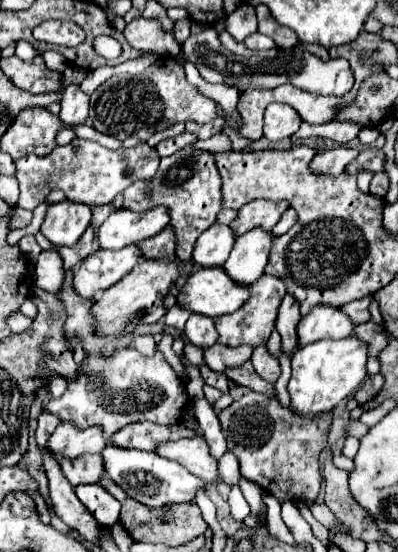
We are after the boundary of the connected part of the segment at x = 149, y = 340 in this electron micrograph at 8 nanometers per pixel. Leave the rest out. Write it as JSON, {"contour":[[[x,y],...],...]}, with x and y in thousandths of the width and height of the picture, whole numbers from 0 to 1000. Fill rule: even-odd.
{"contour":[[[382,605],[342,609],[342,612],[332,616],[332,623],[337,623],[337,630],[342,630],[342,634],[352,630],[362,645],[382,645],[382,641],[392,638],[392,620],[387,620],[387,609],[382,609]]]}

